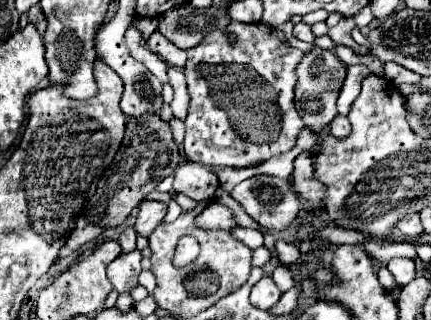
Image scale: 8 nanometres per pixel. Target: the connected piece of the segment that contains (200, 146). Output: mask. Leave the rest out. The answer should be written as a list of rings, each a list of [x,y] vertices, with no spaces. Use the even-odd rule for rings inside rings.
[[[233,22],[225,32],[211,32],[201,44],[187,50],[189,58],[185,64],[185,80],[189,88],[189,112],[185,118],[185,156],[191,162],[203,166],[257,166],[269,160],[273,154],[283,154],[295,146],[297,134],[303,128],[303,120],[293,106],[295,88],[295,66],[303,52],[283,44],[275,30],[265,24],[243,24]],[[227,34],[235,36],[235,42]]]

